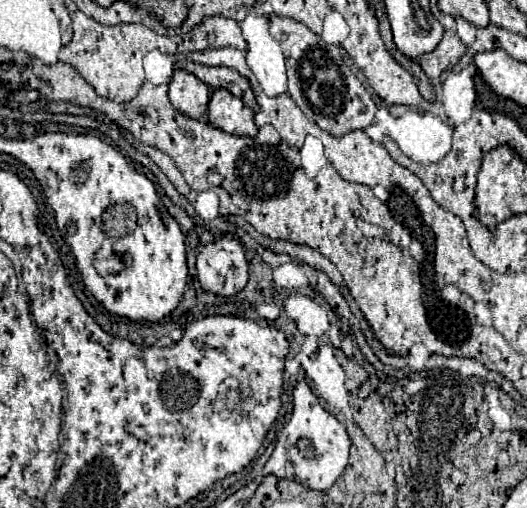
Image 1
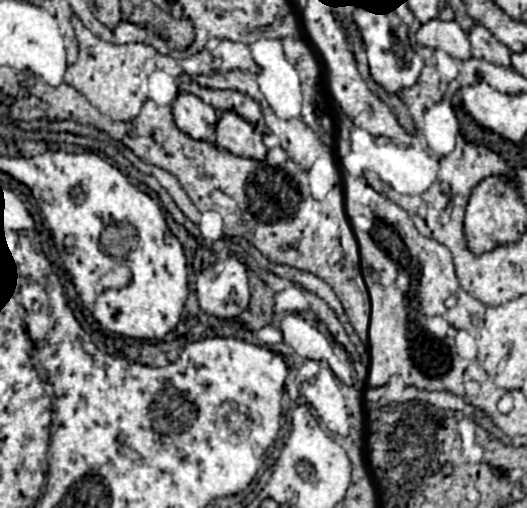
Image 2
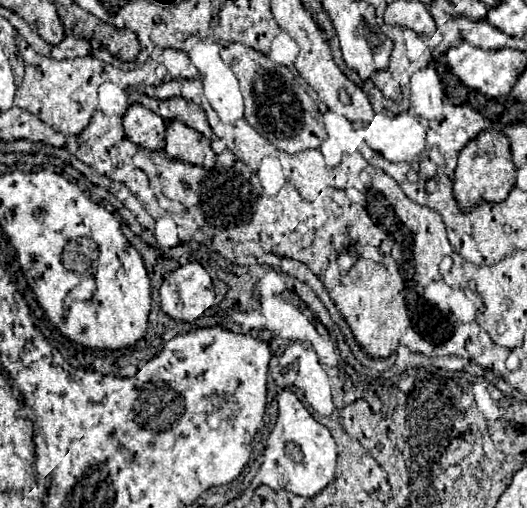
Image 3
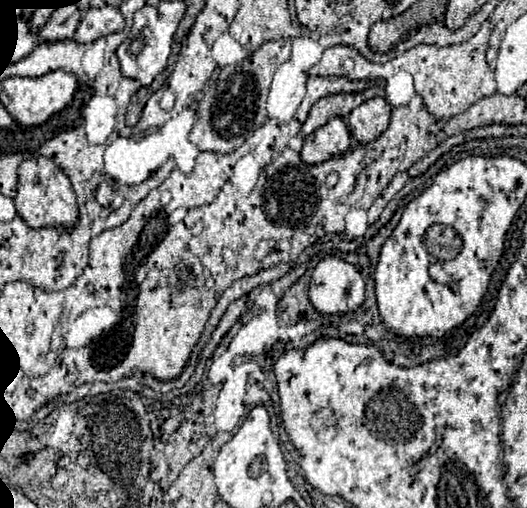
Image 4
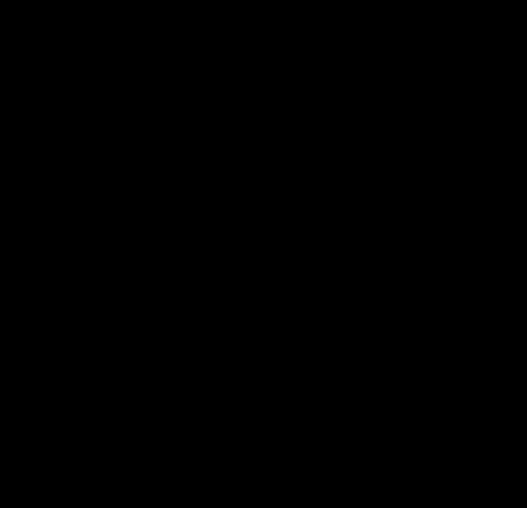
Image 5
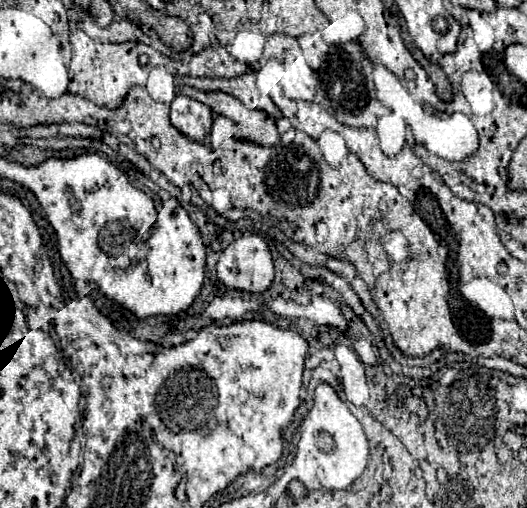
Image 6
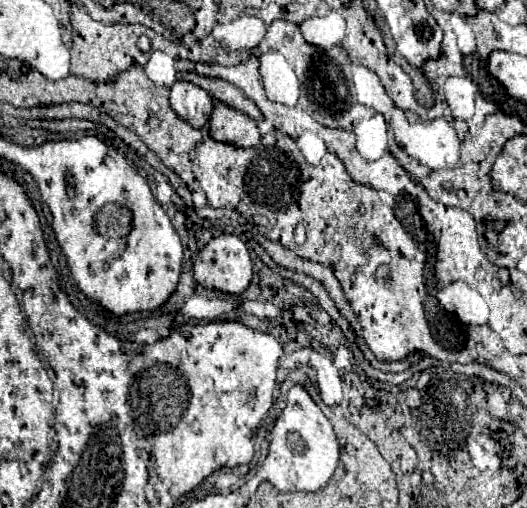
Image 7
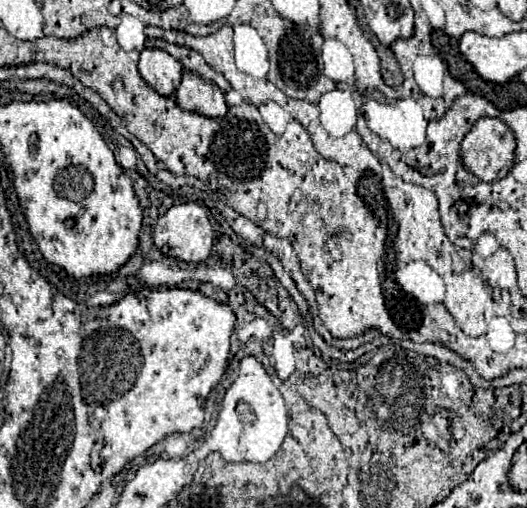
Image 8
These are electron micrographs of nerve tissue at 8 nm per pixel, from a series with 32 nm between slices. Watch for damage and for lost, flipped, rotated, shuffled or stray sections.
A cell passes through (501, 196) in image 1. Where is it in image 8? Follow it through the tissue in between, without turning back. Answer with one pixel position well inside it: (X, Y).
(488, 150)

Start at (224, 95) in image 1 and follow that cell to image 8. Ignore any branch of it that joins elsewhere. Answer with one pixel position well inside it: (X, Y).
(195, 95)

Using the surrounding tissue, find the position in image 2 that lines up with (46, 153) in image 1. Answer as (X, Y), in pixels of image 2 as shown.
(44, 171)

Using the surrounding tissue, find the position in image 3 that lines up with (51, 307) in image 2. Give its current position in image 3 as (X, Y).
(20, 328)

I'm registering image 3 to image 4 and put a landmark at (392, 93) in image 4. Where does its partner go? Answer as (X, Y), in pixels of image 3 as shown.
(119, 102)

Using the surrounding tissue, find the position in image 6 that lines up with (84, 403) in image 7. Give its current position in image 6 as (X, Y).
(110, 406)

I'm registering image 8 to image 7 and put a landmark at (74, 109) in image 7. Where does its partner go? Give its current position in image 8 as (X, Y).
(42, 69)

